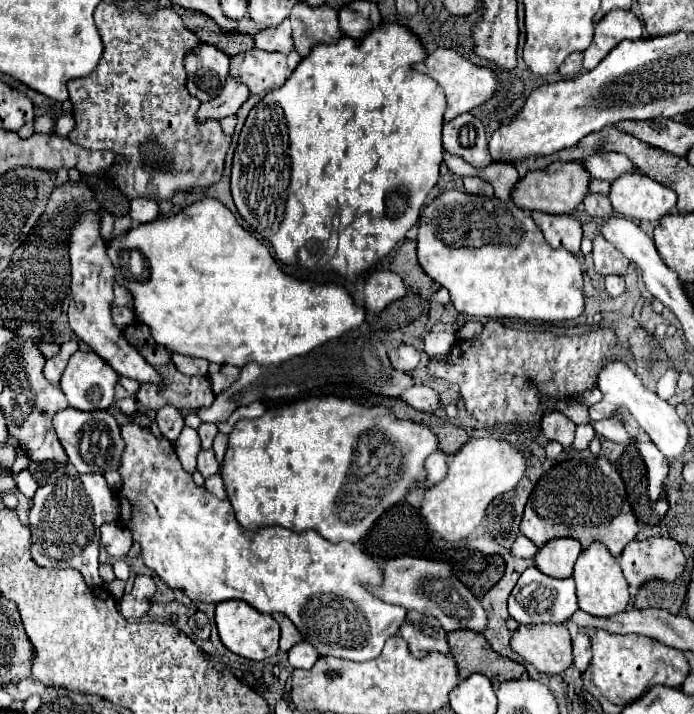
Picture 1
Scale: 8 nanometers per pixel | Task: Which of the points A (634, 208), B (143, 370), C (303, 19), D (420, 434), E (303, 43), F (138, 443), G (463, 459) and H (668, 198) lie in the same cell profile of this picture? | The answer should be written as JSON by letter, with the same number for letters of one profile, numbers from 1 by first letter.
{"A":1,"B":2,"C":3,"D":4,"E":3,"F":5,"G":6,"H":1}

